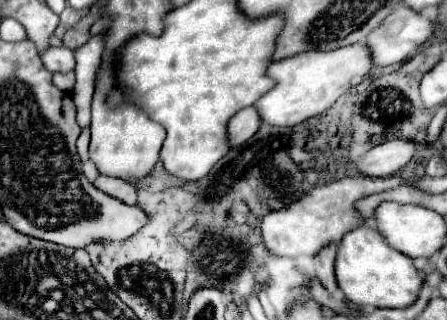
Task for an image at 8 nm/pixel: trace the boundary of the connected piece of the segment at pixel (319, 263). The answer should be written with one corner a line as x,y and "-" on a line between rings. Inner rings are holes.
330,243
322,249
322,253
316,255
314,263
316,263
316,277
322,281
322,285
334,293
338,291
338,285
336,285
336,277
334,277
334,261
336,261
336,245

